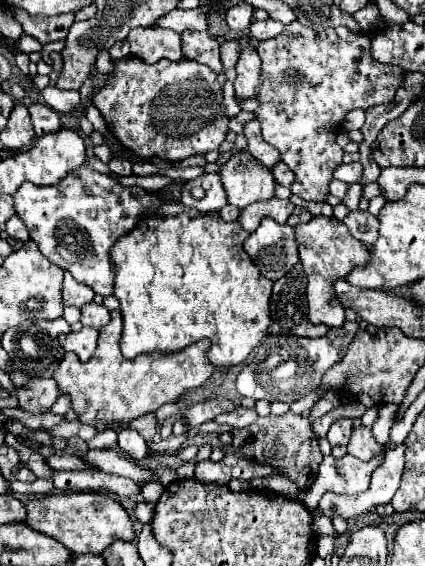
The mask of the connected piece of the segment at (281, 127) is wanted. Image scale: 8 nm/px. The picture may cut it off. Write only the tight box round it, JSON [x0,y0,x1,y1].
[255,20,405,202]

